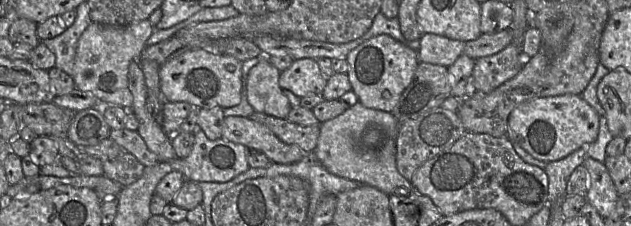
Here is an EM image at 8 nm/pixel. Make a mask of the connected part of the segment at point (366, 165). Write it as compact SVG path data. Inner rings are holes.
M358 102L338 117L320 124L319 139L312 153L322 166L334 175L375 187L387 195L409 195L414 188L411 182L398 172L396 165L400 124L392 112L367 108ZM369 126L376 126L385 134L383 145L375 150L362 149L357 145L362 132Z

